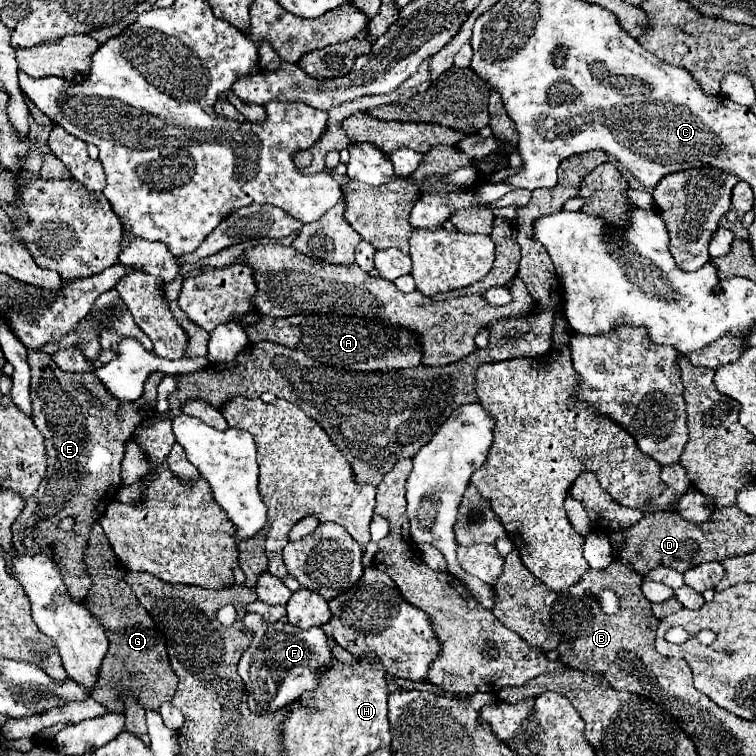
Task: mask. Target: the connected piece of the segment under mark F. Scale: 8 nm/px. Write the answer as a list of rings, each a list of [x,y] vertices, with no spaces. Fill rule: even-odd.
[[[245,614],[243,624],[253,634],[253,640],[239,660],[239,676],[243,678],[249,696],[249,710],[257,716],[269,716],[295,702],[303,692],[315,688],[317,676],[313,670],[331,664],[327,634],[317,626],[303,630],[283,620],[265,624],[259,614]]]

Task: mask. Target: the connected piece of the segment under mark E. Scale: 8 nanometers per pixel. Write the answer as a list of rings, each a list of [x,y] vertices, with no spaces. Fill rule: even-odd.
[[[29,350],[27,362],[31,366],[31,418],[47,438],[49,468],[43,484],[31,498],[27,498],[23,512],[13,524],[13,544],[23,554],[35,554],[39,548],[43,554],[51,556],[63,574],[67,590],[81,602],[91,588],[85,564],[89,532],[121,488],[125,442],[143,422],[141,410],[153,410],[157,386],[165,374],[153,372],[147,378],[139,400],[121,402],[103,386],[93,370],[63,372],[61,368],[55,368],[49,354],[39,350]],[[65,516],[77,520],[71,532],[63,532],[57,526]]]

